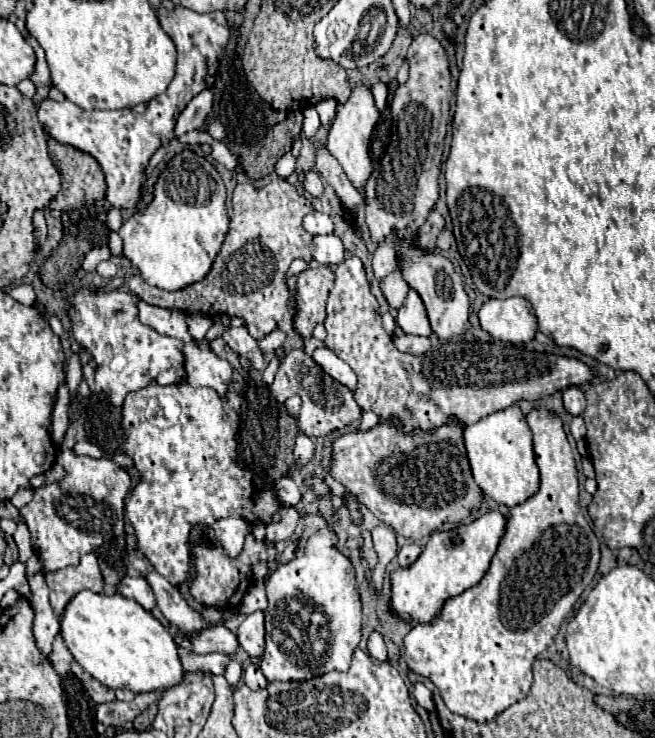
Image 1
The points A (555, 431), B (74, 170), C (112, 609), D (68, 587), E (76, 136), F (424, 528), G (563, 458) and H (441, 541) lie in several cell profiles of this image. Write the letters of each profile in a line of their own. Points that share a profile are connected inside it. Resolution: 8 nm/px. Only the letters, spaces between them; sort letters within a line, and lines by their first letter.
A G
B
C
D
E
F
H

